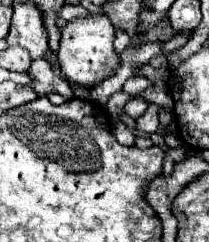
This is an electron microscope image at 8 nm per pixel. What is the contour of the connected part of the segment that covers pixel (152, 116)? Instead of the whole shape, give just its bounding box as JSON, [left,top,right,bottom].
[135,104,161,134]

